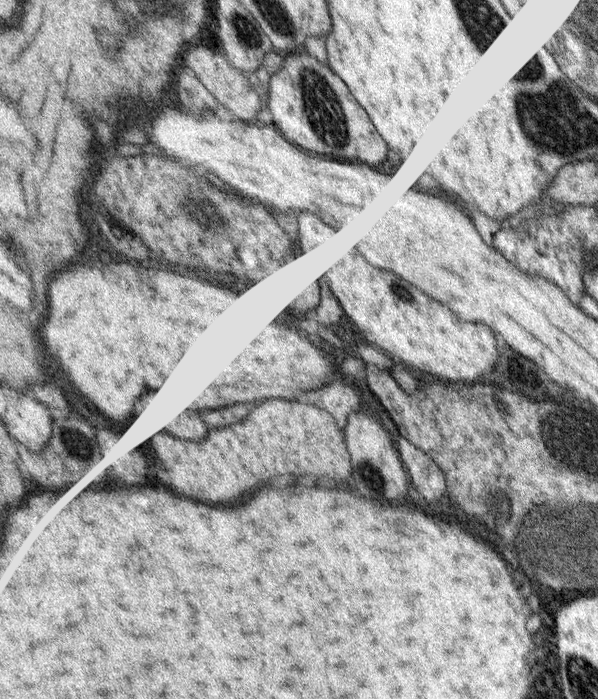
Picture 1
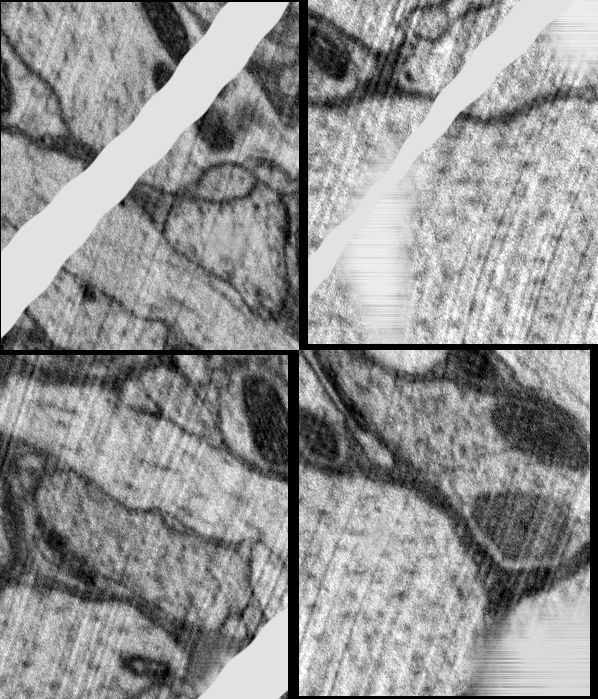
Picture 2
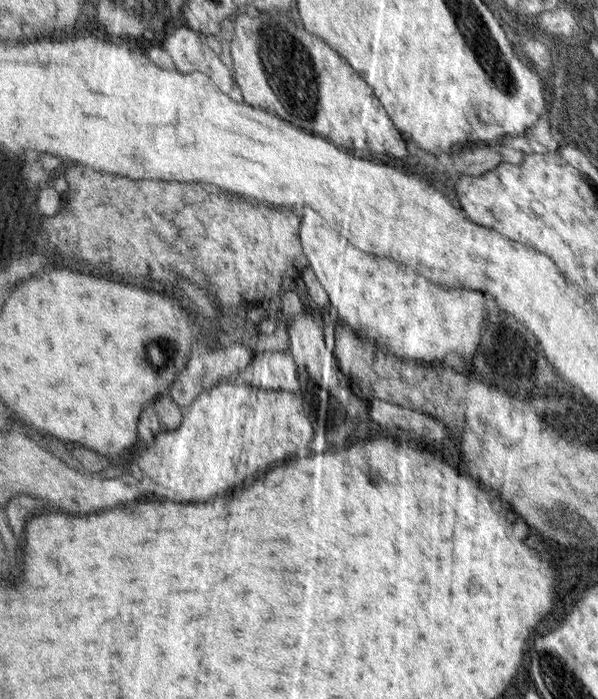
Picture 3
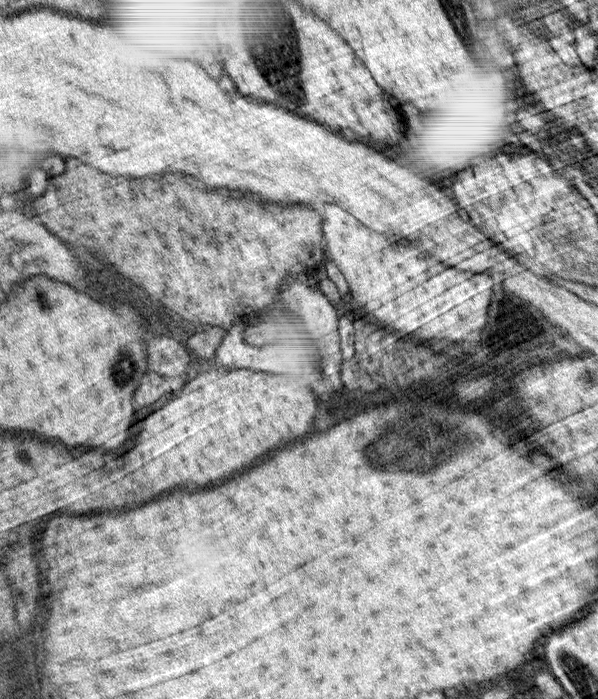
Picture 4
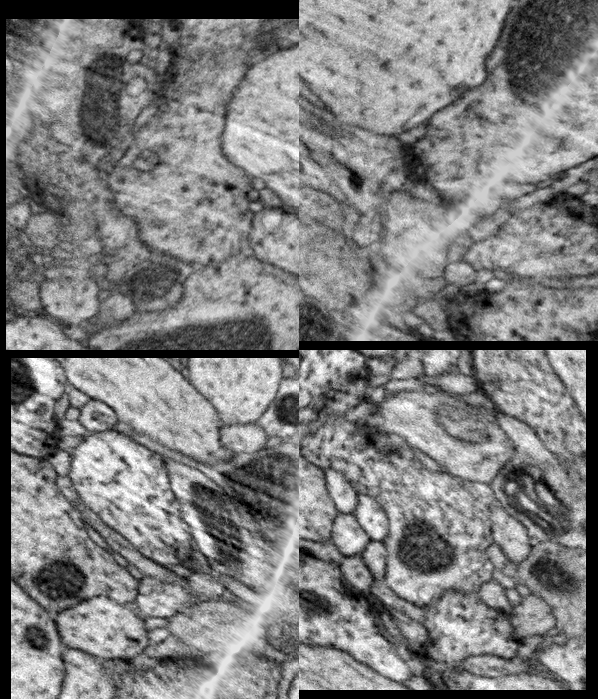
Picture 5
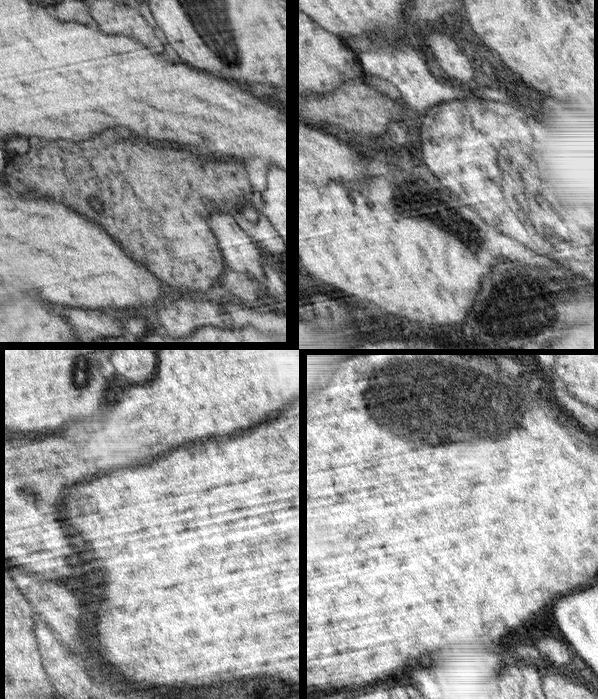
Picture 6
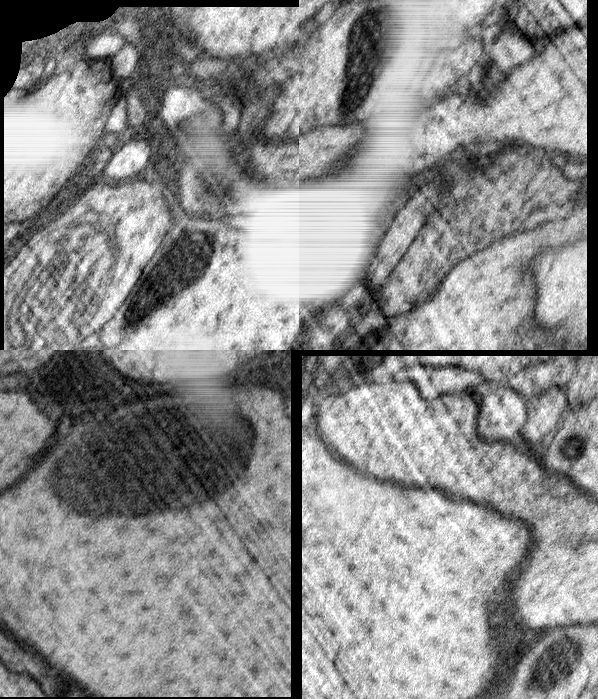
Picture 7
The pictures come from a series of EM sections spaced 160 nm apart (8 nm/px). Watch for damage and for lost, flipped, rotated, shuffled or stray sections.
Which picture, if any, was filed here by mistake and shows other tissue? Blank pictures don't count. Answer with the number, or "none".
5

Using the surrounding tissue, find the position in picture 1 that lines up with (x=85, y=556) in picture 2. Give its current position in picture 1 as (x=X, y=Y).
(x=123, y=229)

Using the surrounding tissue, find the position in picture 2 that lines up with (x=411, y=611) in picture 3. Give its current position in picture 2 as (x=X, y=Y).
(x=356, y=606)

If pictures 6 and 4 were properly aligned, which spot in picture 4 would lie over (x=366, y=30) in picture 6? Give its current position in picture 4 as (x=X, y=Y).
(x=398, y=64)

